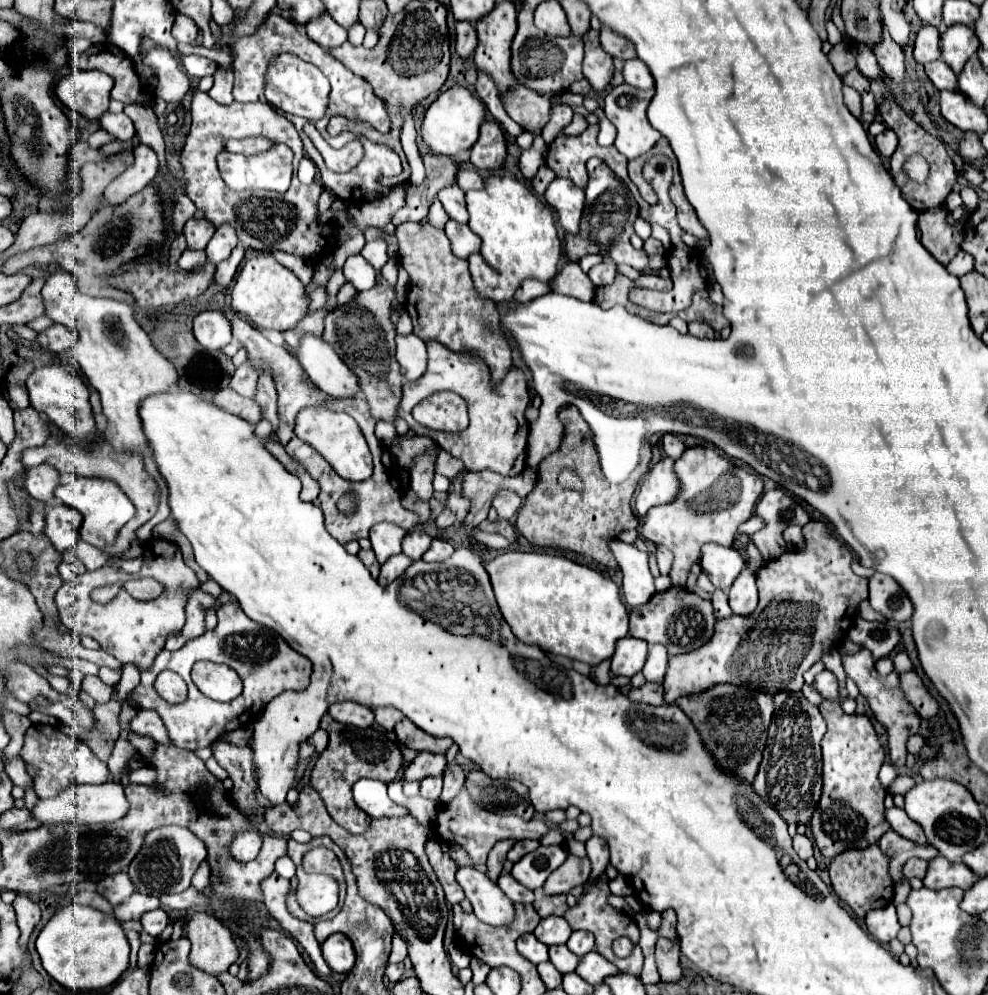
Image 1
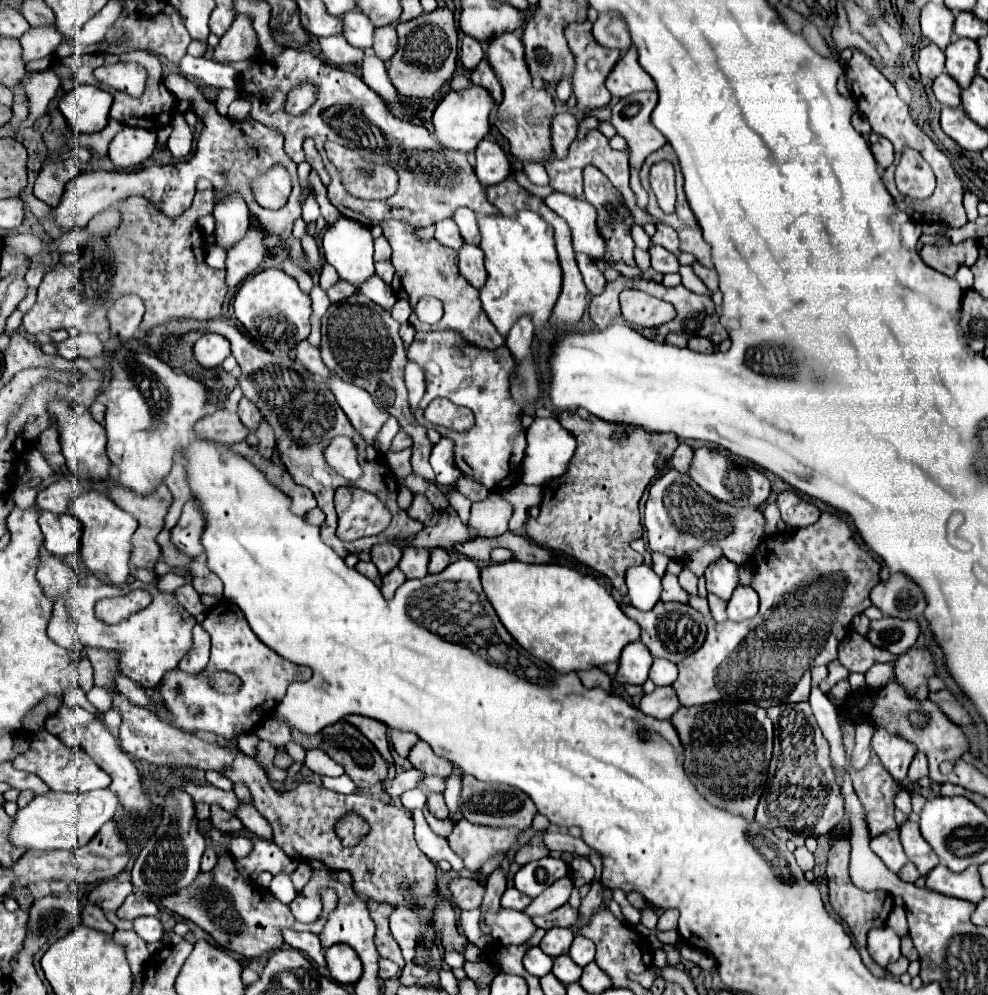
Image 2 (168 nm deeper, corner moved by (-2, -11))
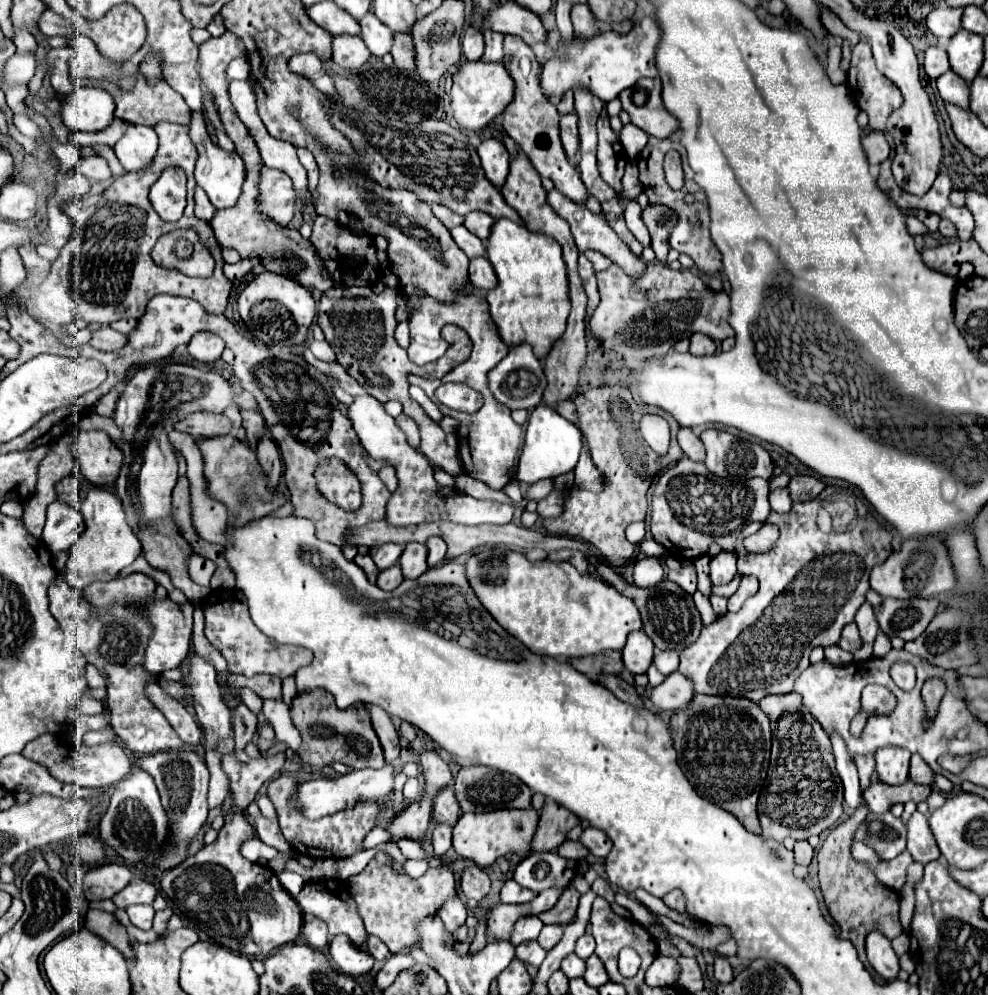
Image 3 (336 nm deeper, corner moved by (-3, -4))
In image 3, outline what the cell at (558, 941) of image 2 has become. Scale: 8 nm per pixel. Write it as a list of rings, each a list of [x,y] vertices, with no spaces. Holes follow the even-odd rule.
[[[544,925],[544,929],[542,929],[540,935],[538,935],[540,947],[542,947],[544,951],[550,951],[550,949],[560,941],[562,931],[564,931],[562,925]]]

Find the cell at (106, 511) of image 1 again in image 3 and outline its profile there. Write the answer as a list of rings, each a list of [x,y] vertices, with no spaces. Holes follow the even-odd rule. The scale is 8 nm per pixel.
[[[90,489],[84,503],[82,503],[82,515],[86,521],[86,531],[78,537],[74,547],[70,549],[70,559],[64,569],[66,583],[76,591],[86,589],[94,581],[112,581],[118,577],[118,573],[132,565],[134,559],[140,555],[142,545],[140,539],[130,529],[122,503],[118,497],[114,497],[106,489]]]

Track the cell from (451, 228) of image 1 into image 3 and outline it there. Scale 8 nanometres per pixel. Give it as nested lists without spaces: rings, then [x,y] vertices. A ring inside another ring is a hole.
[[[478,257],[478,259],[470,261],[468,277],[470,277],[470,285],[480,289],[480,291],[488,291],[488,289],[494,289],[498,285],[496,273],[486,257]]]

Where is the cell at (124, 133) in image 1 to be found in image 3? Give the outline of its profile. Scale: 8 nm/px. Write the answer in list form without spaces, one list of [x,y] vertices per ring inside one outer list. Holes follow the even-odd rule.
[[[128,125],[124,137],[114,145],[116,157],[126,171],[142,171],[154,161],[158,149],[158,135],[152,127]]]

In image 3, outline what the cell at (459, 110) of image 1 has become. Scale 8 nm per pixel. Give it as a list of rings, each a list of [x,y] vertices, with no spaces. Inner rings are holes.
[[[466,61],[464,65],[458,67],[458,71],[452,77],[454,77],[454,85],[450,91],[452,113],[458,125],[462,125],[468,131],[480,131],[482,127],[486,127],[492,121],[492,117],[502,113],[514,97],[514,81],[502,61],[498,63]]]

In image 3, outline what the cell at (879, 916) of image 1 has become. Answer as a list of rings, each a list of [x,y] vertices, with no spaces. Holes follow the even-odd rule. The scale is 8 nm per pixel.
[[[872,931],[866,937],[866,955],[868,955],[868,963],[874,967],[874,971],[884,977],[884,979],[896,979],[900,965],[898,965],[898,957],[890,945],[890,941],[878,933]]]

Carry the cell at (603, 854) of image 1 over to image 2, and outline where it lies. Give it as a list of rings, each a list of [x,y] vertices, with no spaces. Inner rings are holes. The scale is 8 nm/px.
[[[593,880],[589,894],[581,900],[579,914],[583,916],[583,920],[589,920],[601,904],[603,904],[603,884],[601,884],[601,880]]]

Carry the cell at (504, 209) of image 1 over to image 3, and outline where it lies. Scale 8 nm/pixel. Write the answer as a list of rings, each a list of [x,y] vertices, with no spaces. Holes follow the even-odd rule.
[[[498,219],[486,241],[488,259],[498,275],[498,287],[488,291],[490,315],[498,327],[500,339],[506,345],[528,343],[538,359],[544,359],[554,341],[562,337],[570,313],[568,275],[562,259],[562,249],[550,237],[536,235],[526,227]]]

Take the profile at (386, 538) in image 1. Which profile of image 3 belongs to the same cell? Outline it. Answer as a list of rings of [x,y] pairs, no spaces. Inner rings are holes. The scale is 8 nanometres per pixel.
[[[384,543],[384,545],[380,545],[380,547],[372,547],[368,555],[370,555],[372,561],[376,563],[376,567],[378,567],[380,571],[384,571],[384,569],[388,569],[388,567],[392,567],[392,565],[398,563],[398,559],[400,559],[400,555],[402,555],[402,549],[404,549],[404,545]]]

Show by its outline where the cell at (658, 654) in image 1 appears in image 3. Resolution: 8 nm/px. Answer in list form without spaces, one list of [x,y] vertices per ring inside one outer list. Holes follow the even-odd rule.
[[[656,651],[654,653],[654,665],[658,667],[662,675],[670,675],[672,671],[676,671],[678,661],[680,661],[680,653],[676,651]]]

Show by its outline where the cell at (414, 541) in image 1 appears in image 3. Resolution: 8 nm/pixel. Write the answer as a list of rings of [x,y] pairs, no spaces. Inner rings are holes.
[[[408,543],[400,557],[400,567],[406,579],[418,579],[422,573],[428,571],[426,565],[426,545],[422,543]]]

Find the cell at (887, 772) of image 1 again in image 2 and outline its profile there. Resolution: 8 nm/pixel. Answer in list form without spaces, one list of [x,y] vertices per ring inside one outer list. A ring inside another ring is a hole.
[[[901,786],[901,788],[895,792],[893,804],[895,804],[901,812],[905,812],[905,814],[909,816],[909,812],[911,812],[911,800],[909,800],[909,790],[907,790],[905,786]]]

